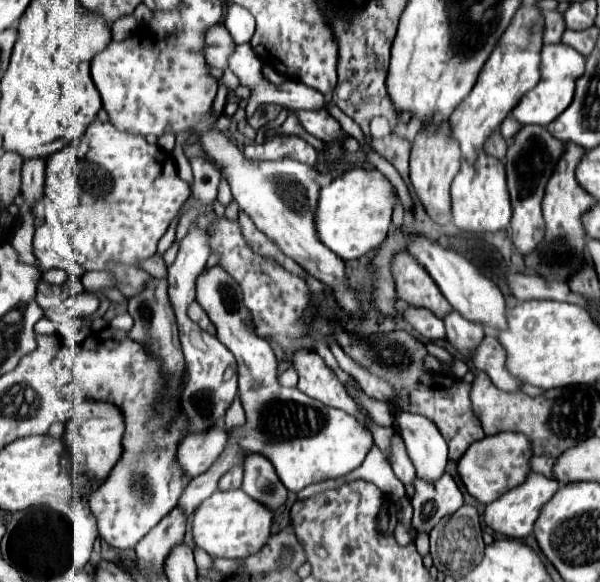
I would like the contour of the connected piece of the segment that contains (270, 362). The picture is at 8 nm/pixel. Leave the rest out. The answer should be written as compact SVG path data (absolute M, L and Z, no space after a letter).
M213 265L197 275L195 299L215 325L217 339L235 355L239 365L239 399L247 423L233 429L231 435L237 435L249 453L263 453L273 463L281 483L293 493L311 483L335 479L357 469L373 447L371 431L357 417L327 407L299 389L285 389L277 383L275 353L269 341L257 335L237 281L225 269Z

